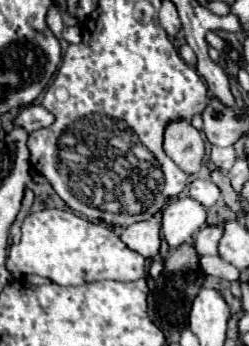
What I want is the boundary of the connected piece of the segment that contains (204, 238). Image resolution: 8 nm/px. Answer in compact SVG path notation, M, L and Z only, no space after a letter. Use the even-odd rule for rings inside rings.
M208 224L204 226L198 236L194 238L196 250L200 256L216 256L218 254L218 240L222 238L222 226L220 224Z

